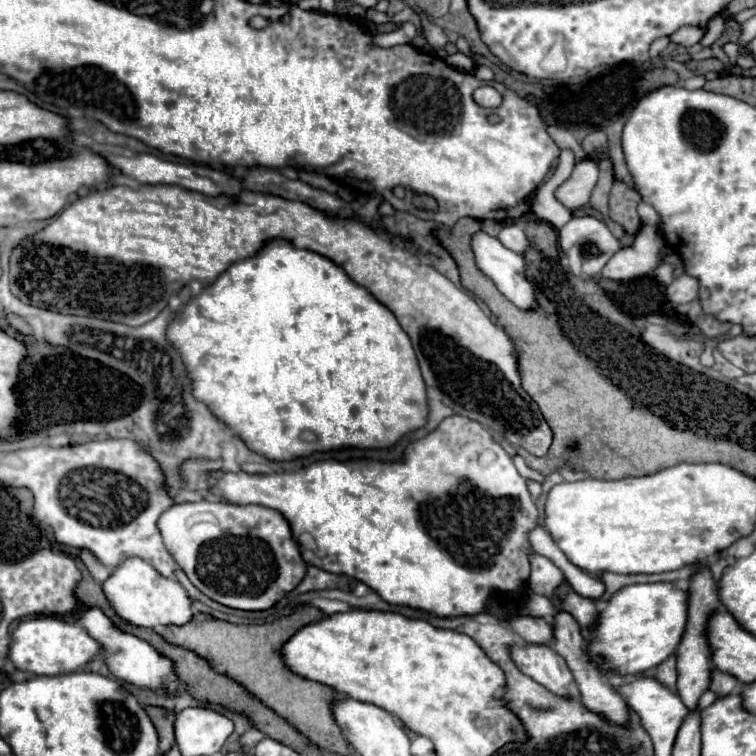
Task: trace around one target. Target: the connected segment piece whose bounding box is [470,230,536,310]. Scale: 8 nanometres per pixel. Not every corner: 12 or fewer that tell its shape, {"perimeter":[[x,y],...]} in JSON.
{"perimeter":[[482,230],[470,246],[476,266],[522,310],[536,306],[522,254]]}

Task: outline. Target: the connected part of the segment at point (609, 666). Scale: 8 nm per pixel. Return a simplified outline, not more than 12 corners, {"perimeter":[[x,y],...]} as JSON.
{"perimeter":[[620,588],[584,642],[600,674],[638,676],[676,652],[688,594]]}

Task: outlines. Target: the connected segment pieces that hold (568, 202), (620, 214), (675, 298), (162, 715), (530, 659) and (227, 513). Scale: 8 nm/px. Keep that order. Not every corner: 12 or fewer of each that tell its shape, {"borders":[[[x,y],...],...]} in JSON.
{"borders":[[[576,164],[554,196],[570,210],[588,204],[598,164]],[[614,180],[608,214],[632,236],[642,226],[636,188]],[[680,274],[668,286],[670,304],[692,302],[698,282]],[[146,706],[160,738],[160,754],[174,746],[174,714]],[[546,644],[510,646],[522,674],[568,696],[572,672]],[[172,504],[160,534],[214,602],[266,610],[306,574],[272,508]]]}

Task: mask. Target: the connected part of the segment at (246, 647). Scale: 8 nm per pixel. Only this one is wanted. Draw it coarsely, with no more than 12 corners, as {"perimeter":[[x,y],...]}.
{"perimeter":[[296,606],[268,624],[196,614],[158,634],[200,658],[318,748],[350,754],[336,692],[292,674],[280,646],[322,620]]}

